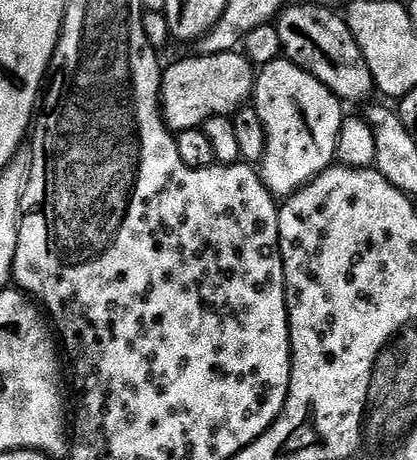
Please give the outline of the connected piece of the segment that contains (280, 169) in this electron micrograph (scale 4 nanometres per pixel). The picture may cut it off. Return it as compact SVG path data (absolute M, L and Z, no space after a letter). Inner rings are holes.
M286 59L274 61L258 70L253 94L253 108L258 113L267 136L267 150L263 153L262 168L265 173L265 168L267 168L268 178L276 177L279 180L273 181L271 178L267 181L267 189L276 199L291 197L295 194L296 183L307 185L317 174L323 173L333 163L327 153L321 153L315 147L293 101L293 95L299 89L299 83L317 83L318 81L312 73L306 73L301 67L297 67ZM290 177L295 180L294 183L287 181Z

